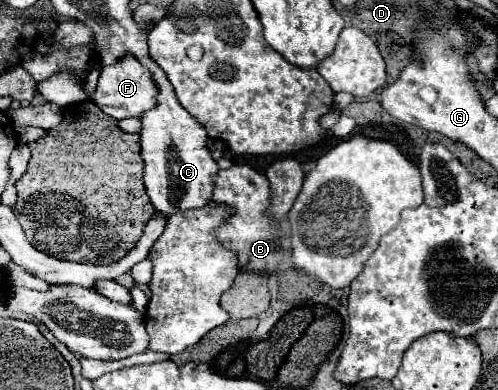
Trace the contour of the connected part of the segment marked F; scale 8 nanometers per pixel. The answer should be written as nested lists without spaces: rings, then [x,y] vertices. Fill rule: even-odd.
[[[123,56],[123,60],[101,68],[93,102],[107,116],[111,116],[115,120],[123,120],[123,118],[139,118],[139,116],[143,116],[143,112],[155,108],[157,94],[159,94],[159,88],[155,88],[151,70],[143,68],[143,64],[139,64],[139,60],[135,60],[135,56]]]

